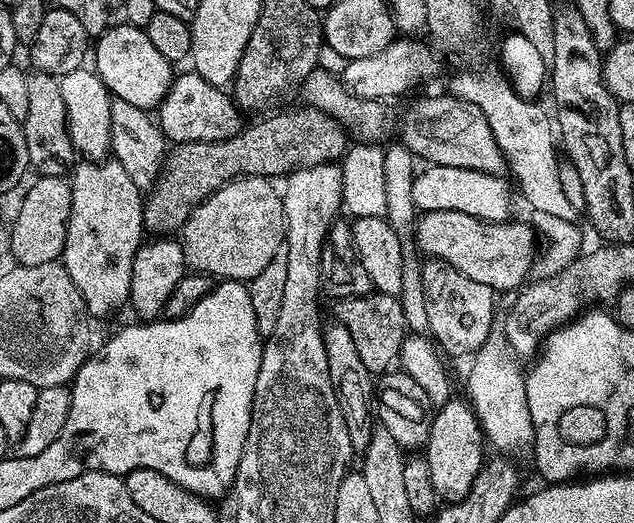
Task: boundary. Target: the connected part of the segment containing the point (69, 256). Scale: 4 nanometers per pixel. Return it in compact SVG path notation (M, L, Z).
M114 159L80 160L70 174L69 180L71 210L61 263L65 271L69 271L69 279L73 279L73 283L77 283L77 287L83 293L88 314L92 318L107 317L114 309L126 306L131 295L133 259L145 240L143 227L145 197L137 183L133 183L133 179L125 175L125 167L121 167L121 163Z

